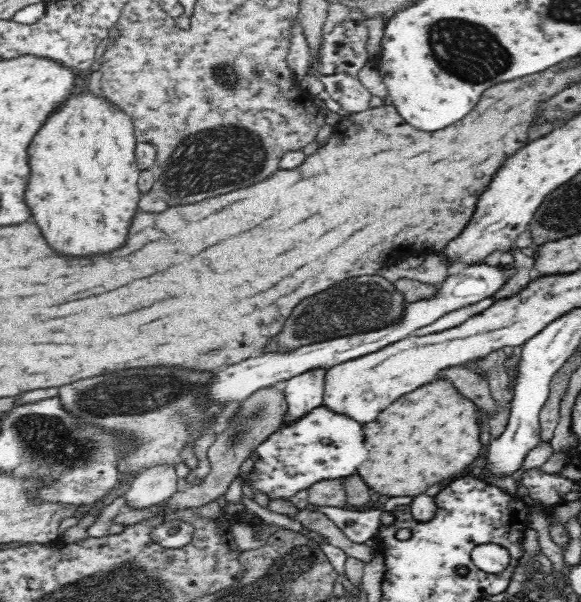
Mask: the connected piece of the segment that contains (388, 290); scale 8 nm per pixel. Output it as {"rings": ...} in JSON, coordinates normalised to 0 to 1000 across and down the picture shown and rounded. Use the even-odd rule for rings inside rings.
{"rings":[[[616,457],[592,463],[565,477],[565,483],[551,483],[551,490],[534,490],[530,497],[520,497],[503,513],[478,556],[478,580],[482,585],[509,583],[530,571],[668,543],[688,530],[697,507],[692,488],[676,468],[654,457]]]}

